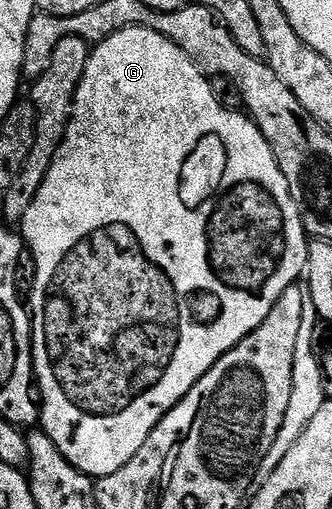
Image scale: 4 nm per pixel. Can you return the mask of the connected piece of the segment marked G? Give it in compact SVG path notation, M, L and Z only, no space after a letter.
M128 27L122 31L116 31L111 37L107 37L102 43L96 44L90 50L87 69L83 73L83 81L79 85L77 96L73 102L73 120L69 123L67 133L59 145L59 153L55 153L55 161L51 161L51 169L47 169L47 177L43 177L43 185L39 185L39 193L35 193L35 201L31 201L31 209L27 209L25 220L19 225L19 231L27 244L28 254L29 251L33 254L33 267L37 270L33 275L31 322L33 325L33 374L35 387L39 392L39 423L45 434L51 437L51 441L59 449L59 453L63 453L65 460L75 469L79 469L84 475L90 477L110 475L123 469L123 465L127 465L127 461L131 461L131 457L135 457L135 453L139 453L139 449L143 449L147 437L161 424L161 418L180 399L187 397L189 390L230 349L239 345L239 341L246 339L252 331L259 329L259 325L263 325L267 313L271 313L271 309L275 309L279 297L283 297L283 293L287 293L287 289L298 282L297 278L300 275L302 278L306 274L309 266L309 244L311 242L301 220L299 209L295 205L295 197L291 197L287 177L283 177L283 173L279 169L279 161L275 161L275 153L271 153L271 145L267 145L267 141L260 129L257 128L256 123L248 114L223 109L223 105L219 105L219 101L215 101L212 82L193 64L191 57L187 57L187 53L183 53L183 49L179 49L179 45L175 45L167 37L163 37L157 31L152 31L146 27Z

